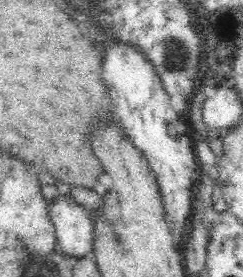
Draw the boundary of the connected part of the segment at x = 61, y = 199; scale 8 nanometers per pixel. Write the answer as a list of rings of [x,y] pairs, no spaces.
[[[59,194],[47,204],[49,221],[55,229],[58,250],[73,258],[92,252],[93,223],[89,214],[70,194]]]

